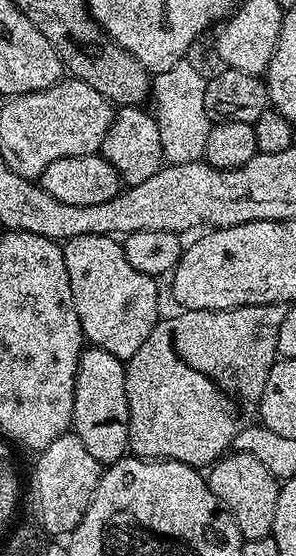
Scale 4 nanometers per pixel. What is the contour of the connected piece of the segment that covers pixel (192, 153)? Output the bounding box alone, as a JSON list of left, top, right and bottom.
[151,60,212,165]

